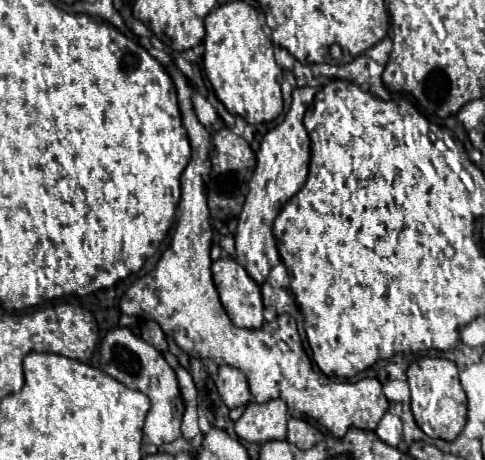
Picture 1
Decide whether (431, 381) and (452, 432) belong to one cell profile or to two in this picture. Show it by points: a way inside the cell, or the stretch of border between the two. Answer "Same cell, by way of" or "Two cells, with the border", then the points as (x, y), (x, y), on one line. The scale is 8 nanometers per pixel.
Same cell, by way of (437, 393), (433, 404), (434, 422)

